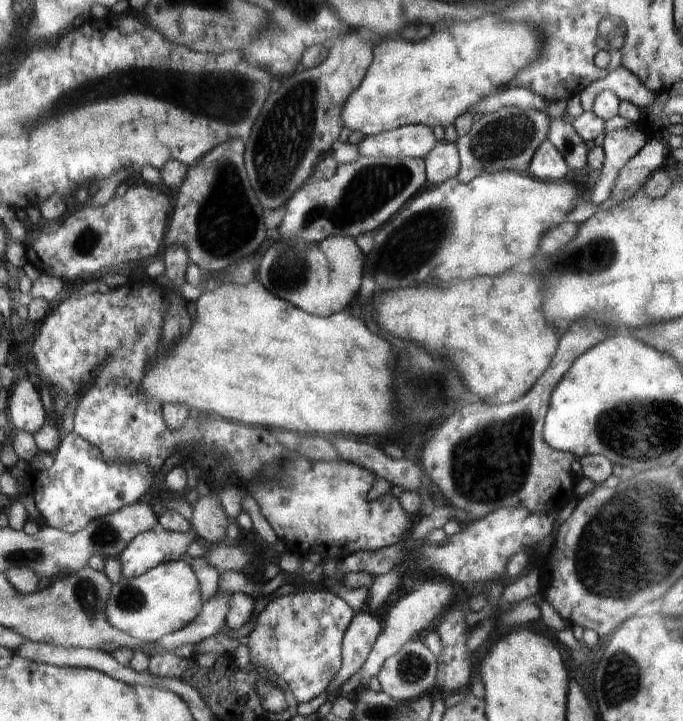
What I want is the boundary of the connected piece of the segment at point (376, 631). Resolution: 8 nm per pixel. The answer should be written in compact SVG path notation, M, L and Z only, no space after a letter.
M365 609L357 611L344 637L343 668L336 675L333 686L329 687L329 694L334 692L340 684L349 681L353 674L361 670L381 632L382 626L372 613Z

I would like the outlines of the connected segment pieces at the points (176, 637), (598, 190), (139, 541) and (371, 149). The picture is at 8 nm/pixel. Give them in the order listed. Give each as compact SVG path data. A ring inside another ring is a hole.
M216 593L209 598L191 625L186 629L179 630L178 633L164 637L159 641L154 641L157 648L150 654L158 654L160 652L175 652L180 646L187 644L199 644L208 638L221 632L222 628L227 625L229 609L231 608L231 598L234 594Z
M639 126L634 130L612 129L606 132L603 144L605 161L592 188L590 202L598 206L612 197L621 171L647 142L647 136Z
M162 527L139 534L121 554L122 576L136 578L152 569L186 558L188 548L194 544L199 532L172 532Z
M404 125L367 136L358 146L364 157L407 156L424 160L440 141L439 132L428 125Z

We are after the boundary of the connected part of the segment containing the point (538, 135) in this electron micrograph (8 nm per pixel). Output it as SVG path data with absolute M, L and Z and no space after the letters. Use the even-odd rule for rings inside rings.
M502 107L477 116L468 134L458 137L454 143L461 162L456 177L460 182L467 183L479 174L490 174L499 170L528 174L536 149L547 139L552 119L544 111L522 110L518 107Z

